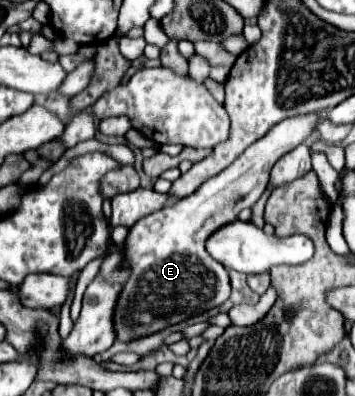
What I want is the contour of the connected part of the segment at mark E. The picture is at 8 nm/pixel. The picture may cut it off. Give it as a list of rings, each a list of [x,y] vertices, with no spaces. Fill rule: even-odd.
[[[317,113],[283,119],[267,135],[243,151],[227,169],[205,181],[193,195],[161,207],[139,219],[129,229],[123,243],[123,267],[131,271],[113,311],[117,341],[129,343],[153,335],[165,327],[177,325],[197,313],[223,305],[229,295],[229,273],[205,251],[205,239],[211,231],[237,219],[239,211],[251,207],[267,187],[271,167],[285,153],[301,145],[315,131]]]

